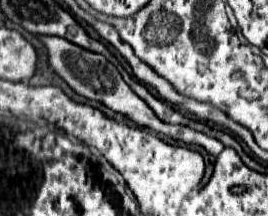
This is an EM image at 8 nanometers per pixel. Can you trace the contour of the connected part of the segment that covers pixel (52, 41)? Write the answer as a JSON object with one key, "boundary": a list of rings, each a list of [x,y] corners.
{"boundary":[[[41,38],[41,42],[47,46],[49,50],[49,64],[51,68],[73,88],[73,92],[77,92],[79,96],[87,98],[87,100],[95,100],[95,102],[101,102],[105,104],[109,110],[117,112],[117,114],[123,114],[125,118],[129,118],[133,124],[137,126],[143,126],[143,128],[149,128],[149,130],[155,130],[159,134],[165,134],[173,140],[181,140],[185,144],[199,144],[203,146],[209,154],[217,156],[225,146],[211,138],[211,136],[205,136],[203,132],[197,132],[189,126],[173,126],[173,124],[165,124],[161,122],[153,110],[129,88],[129,84],[121,78],[119,70],[101,54],[95,54],[95,52],[89,52],[89,50],[83,50],[67,40],[61,40],[61,38]]]}

